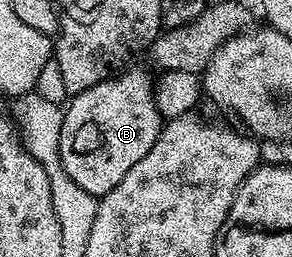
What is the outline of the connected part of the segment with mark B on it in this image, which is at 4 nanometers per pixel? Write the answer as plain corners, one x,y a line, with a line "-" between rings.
132,69
86,88
64,110
60,133
62,168
78,188
97,196
110,192
154,148
154,140
160,135
162,119
152,95
153,75
148,75
147,69

